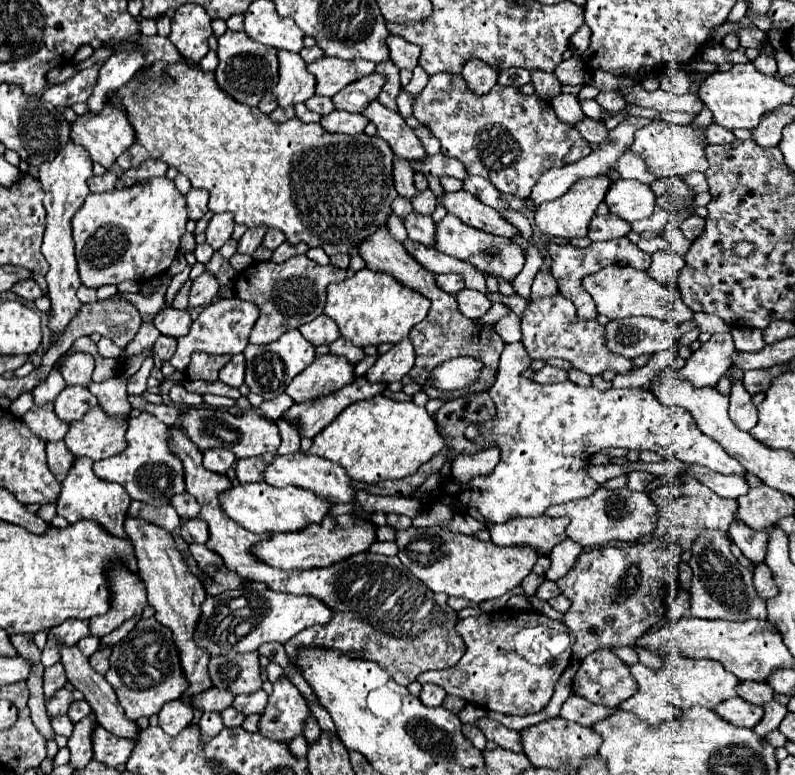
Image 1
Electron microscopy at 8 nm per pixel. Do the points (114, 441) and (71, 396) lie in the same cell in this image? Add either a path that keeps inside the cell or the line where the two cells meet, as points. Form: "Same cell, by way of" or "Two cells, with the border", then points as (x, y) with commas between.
Two cells, with the border (69, 424), (79, 421), (92, 407), (99, 406)

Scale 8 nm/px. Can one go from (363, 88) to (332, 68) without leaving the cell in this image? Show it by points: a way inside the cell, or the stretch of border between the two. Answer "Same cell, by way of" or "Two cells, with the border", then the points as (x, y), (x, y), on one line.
Two cells, with the border (332, 98), (340, 89), (375, 72)

